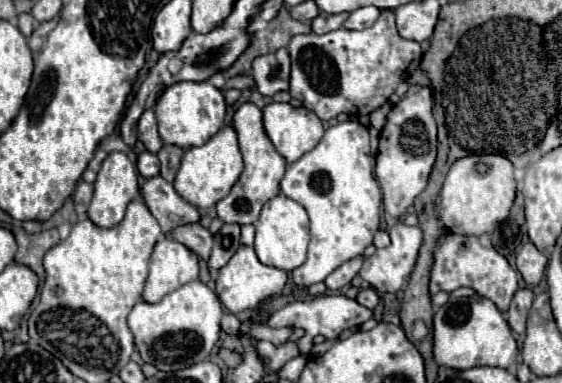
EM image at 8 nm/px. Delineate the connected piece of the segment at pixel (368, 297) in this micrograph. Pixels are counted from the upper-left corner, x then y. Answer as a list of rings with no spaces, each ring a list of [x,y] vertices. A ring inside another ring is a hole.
[[[362,288],[362,290],[358,292],[356,300],[358,300],[362,306],[366,306],[366,308],[374,310],[380,298],[378,298],[378,294],[376,294],[376,290],[374,290],[374,288]]]

